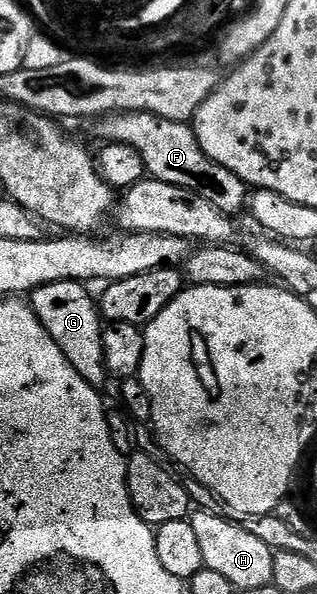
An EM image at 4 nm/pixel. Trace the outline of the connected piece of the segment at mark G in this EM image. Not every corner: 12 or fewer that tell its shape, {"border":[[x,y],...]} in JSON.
{"border":[[81,282],[45,284],[29,305],[90,386],[109,382],[104,319]]}

